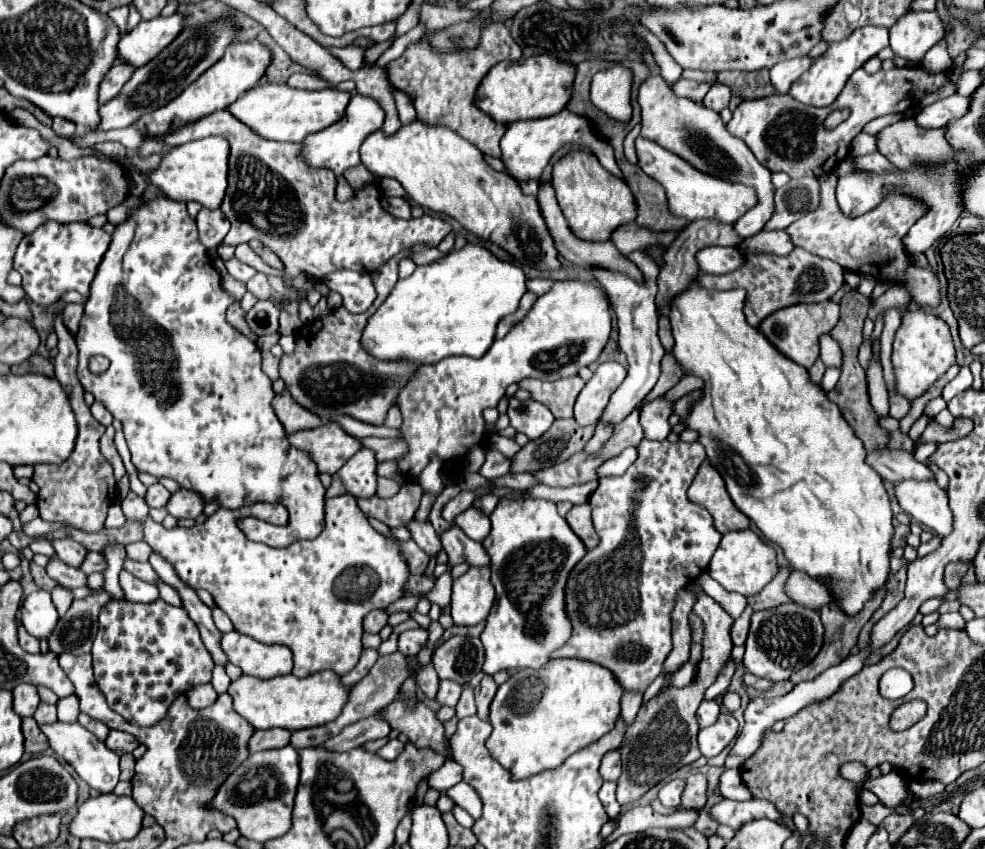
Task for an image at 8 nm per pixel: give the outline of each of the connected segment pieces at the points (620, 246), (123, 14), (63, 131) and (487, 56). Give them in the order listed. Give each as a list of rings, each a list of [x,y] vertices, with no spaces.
[[[626,223],[610,233],[610,241],[616,245],[616,249],[622,255],[628,255],[636,249],[644,249],[646,245],[654,245],[654,243],[668,247],[668,243],[672,243],[676,235],[678,233],[654,233],[654,231],[650,233],[648,229],[638,227],[636,223]]]
[[[118,7],[118,9],[114,9],[114,11],[110,11],[108,13],[108,17],[118,25],[118,29],[120,29],[120,35],[124,35],[126,33],[126,19],[128,19],[128,7]]]
[[[54,119],[52,129],[56,131],[56,135],[60,135],[60,137],[64,137],[64,139],[70,139],[70,137],[74,135],[74,131],[76,131],[76,127],[74,127],[72,123],[66,123],[64,119]]]
[[[430,3],[420,5],[420,25],[424,25],[424,35],[418,41],[412,41],[404,55],[392,63],[388,63],[388,79],[390,83],[398,89],[404,91],[416,111],[418,119],[422,123],[428,123],[428,127],[450,127],[456,131],[460,137],[470,141],[474,147],[478,147],[482,153],[500,157],[500,147],[498,141],[506,131],[506,125],[496,123],[490,119],[486,113],[482,113],[474,105],[474,91],[482,77],[490,71],[492,65],[504,61],[504,59],[520,59],[522,51],[514,43],[508,27],[504,23],[494,23],[494,21],[484,21],[480,27],[480,41],[478,45],[470,49],[458,49],[458,51],[436,51],[430,47],[430,37],[434,31],[442,31],[444,27],[456,25],[460,21],[472,21],[474,11],[472,9],[446,9],[446,7],[436,7]]]

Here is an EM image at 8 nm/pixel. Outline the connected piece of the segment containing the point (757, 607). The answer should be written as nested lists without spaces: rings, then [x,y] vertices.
[[[780,567],[778,575],[758,595],[748,597],[748,605],[754,611],[762,611],[762,609],[772,609],[772,607],[784,605],[784,603],[794,603],[784,591],[788,577],[790,577],[790,567]]]

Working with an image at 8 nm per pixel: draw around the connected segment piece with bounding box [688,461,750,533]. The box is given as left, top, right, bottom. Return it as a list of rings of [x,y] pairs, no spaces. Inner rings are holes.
[[[706,461],[700,465],[688,489],[688,499],[710,511],[710,515],[714,517],[714,525],[720,533],[750,527],[750,519],[736,509],[730,495],[726,493],[722,475]]]

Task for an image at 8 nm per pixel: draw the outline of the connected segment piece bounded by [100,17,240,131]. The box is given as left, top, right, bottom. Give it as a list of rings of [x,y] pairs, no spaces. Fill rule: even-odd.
[[[220,17],[212,23],[206,23],[198,29],[184,27],[180,35],[162,51],[158,57],[154,57],[144,67],[138,67],[132,77],[126,81],[122,91],[104,103],[100,107],[100,129],[120,129],[132,125],[136,119],[140,119],[144,113],[152,113],[158,107],[164,107],[174,97],[178,97],[190,83],[194,83],[204,71],[212,67],[212,61],[220,61],[226,47],[238,37],[238,23],[232,17]]]

